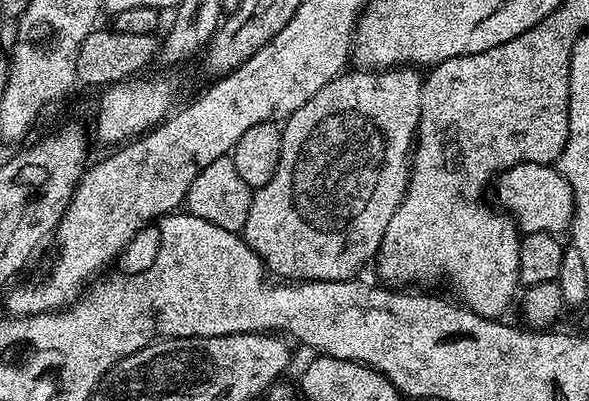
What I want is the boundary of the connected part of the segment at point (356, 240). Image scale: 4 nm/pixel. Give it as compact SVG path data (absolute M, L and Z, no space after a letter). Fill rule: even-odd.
M393 68L390 70L362 70L353 69L337 76L333 82L326 84L322 92L310 96L298 112L294 112L283 123L280 131L282 148L278 168L274 176L266 185L259 187L252 195L250 204L250 216L246 216L246 224L242 231L242 237L253 252L264 261L264 268L269 275L279 276L284 280L299 280L301 282L347 282L355 279L356 274L363 268L364 262L371 263L382 244L382 236L386 236L386 224L390 224L390 216L398 208L398 204L404 199L404 193L408 190L408 172L410 159L416 140L416 129L420 119L420 101L422 100L422 88L424 87L421 75L412 68Z

